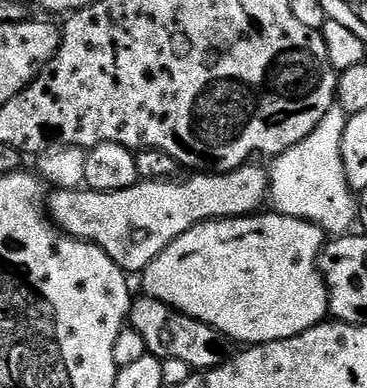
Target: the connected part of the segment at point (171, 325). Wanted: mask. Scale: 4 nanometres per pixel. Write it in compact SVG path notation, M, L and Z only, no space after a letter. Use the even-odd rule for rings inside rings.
M139 296L131 303L129 325L145 340L147 353L168 363L180 362L183 366L192 366L192 371L212 370L225 364L233 353L233 343L225 332L216 326L205 324L188 314L182 314L156 298Z

